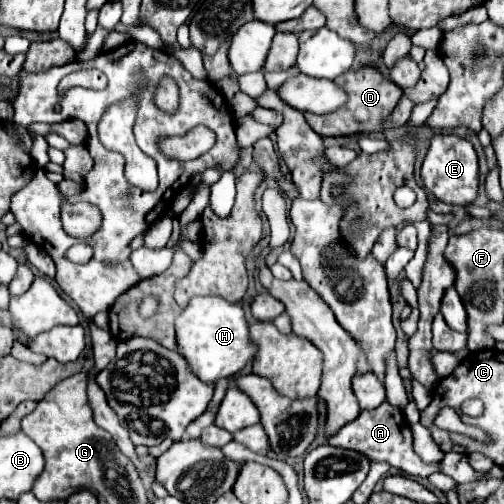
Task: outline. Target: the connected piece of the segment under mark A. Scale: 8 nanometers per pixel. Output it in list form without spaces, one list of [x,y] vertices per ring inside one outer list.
[[[388,402],[380,404],[374,410],[362,412],[356,420],[342,426],[328,440],[328,444],[348,448],[348,450],[358,450],[358,452],[366,454],[374,462],[388,462],[390,466],[400,468],[400,470],[404,470],[406,474],[412,474],[412,476],[428,478],[430,474],[440,472],[440,464],[426,464],[426,462],[422,462],[422,458],[418,458],[418,454],[412,448],[412,434],[410,434],[408,422],[404,420],[404,416],[396,408],[390,408]]]

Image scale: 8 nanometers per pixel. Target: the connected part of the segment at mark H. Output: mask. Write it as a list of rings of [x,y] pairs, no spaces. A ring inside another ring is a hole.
[[[198,296],[190,300],[186,310],[176,320],[178,352],[186,356],[190,370],[204,382],[216,382],[238,374],[258,352],[250,338],[248,322],[240,304],[228,302],[222,296]]]

